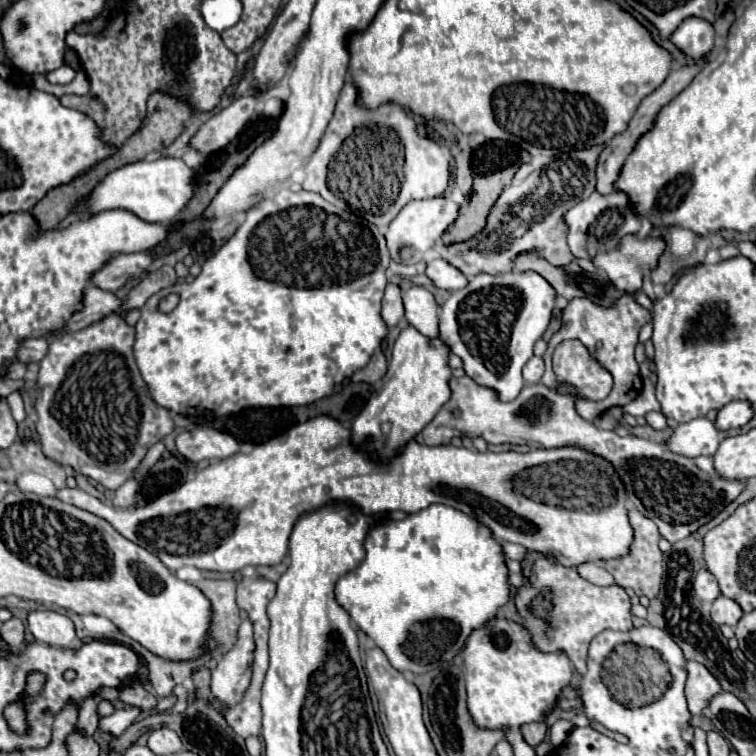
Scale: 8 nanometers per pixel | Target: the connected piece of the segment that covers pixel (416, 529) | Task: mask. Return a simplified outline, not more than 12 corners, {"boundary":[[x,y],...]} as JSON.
{"boundary":[[435,503],[377,523],[335,597],[395,669],[507,603],[501,547]]}

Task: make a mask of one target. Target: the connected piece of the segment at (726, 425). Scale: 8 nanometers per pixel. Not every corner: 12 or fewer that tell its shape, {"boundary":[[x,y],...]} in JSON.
{"boundary":[[731,401],[719,409],[719,431],[747,425],[755,415],[749,401]]}

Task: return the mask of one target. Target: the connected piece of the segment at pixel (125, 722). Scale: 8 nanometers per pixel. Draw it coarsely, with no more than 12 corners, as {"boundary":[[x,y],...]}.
{"boundary":[[137,707],[99,717],[99,729],[117,737],[137,719]]}

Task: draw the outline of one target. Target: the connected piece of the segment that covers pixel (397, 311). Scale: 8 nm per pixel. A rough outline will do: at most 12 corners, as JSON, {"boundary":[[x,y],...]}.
{"boundary":[[387,285],[381,317],[391,329],[403,319],[401,291]]}

